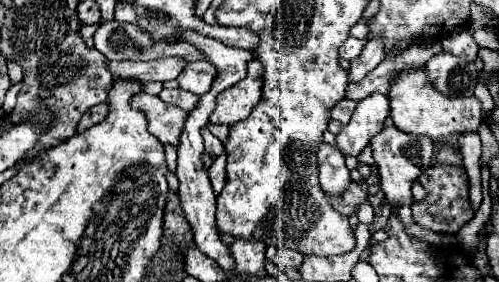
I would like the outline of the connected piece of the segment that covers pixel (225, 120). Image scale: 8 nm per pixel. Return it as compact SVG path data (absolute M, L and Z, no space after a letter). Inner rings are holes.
M253 59L249 63L247 77L219 93L217 109L209 115L209 123L231 127L247 119L251 109L259 103L261 93L263 93L263 65L257 59Z

